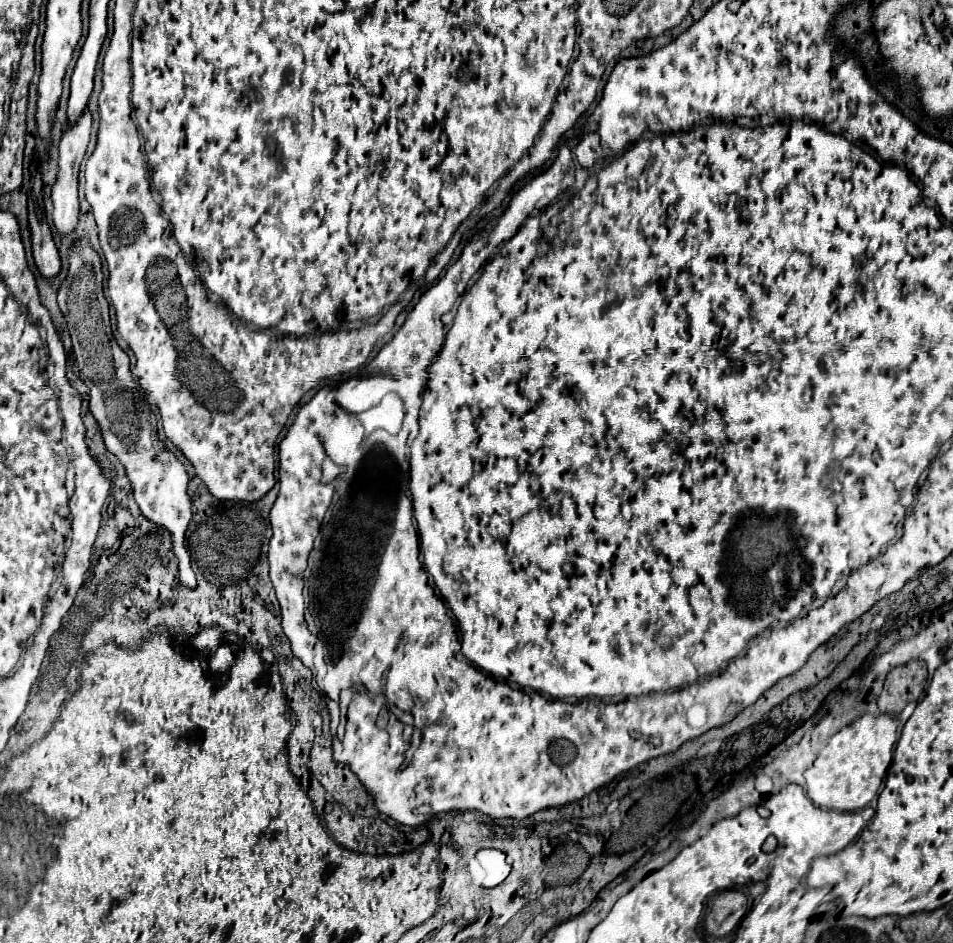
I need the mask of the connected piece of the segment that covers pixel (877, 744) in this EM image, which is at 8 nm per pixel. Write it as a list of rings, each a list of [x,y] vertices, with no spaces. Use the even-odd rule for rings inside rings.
[[[863,715],[851,725],[835,733],[813,767],[805,771],[805,789],[811,801],[823,809],[859,811],[877,797],[881,783],[887,777],[893,761],[893,751],[899,741],[901,721],[893,715]]]

